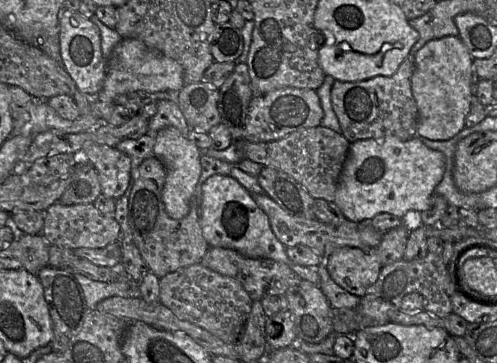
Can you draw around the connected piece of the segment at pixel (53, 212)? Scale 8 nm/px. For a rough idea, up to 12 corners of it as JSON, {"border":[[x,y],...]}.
{"border":[[94,204],[44,211],[41,235],[70,249],[120,241],[115,217]]}

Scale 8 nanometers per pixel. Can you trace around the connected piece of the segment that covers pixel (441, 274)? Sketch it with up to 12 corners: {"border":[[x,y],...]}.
{"border":[[440,253],[382,266],[355,308],[360,331],[390,322],[403,297],[444,319],[455,289]]}

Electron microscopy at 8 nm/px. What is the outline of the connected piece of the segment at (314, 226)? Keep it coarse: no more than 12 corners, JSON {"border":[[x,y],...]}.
{"border":[[266,193],[252,194],[286,247],[323,259],[342,247],[378,248],[370,221],[332,226],[293,216]]}

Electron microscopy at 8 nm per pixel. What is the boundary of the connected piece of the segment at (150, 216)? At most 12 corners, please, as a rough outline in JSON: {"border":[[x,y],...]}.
{"border":[[142,161],[128,222],[159,278],[201,263],[210,247],[200,204],[170,217],[166,168]]}

